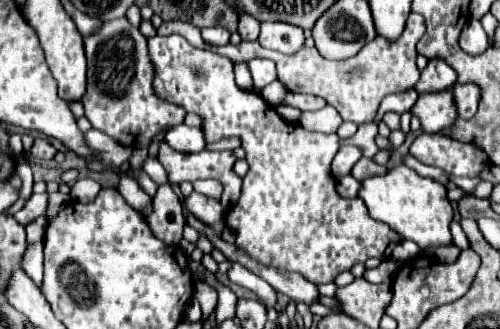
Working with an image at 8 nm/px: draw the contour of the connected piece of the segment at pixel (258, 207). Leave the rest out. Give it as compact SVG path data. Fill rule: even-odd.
M151 36L147 38L149 58L155 68L153 90L165 100L183 106L187 112L195 112L201 118L201 128L207 142L223 140L227 136L239 136L241 148L247 152L249 172L243 176L243 188L237 204L225 214L225 224L235 232L237 250L245 252L261 266L273 266L287 272L297 272L309 282L335 282L335 278L351 270L353 264L367 258L387 260L393 248L401 242L401 236L389 226L373 220L367 214L361 198L343 198L335 188L331 174L331 160L337 152L337 134L309 132L299 124L283 120L277 110L255 94L241 90L233 78L233 62L225 56L209 50L193 48L183 36Z

